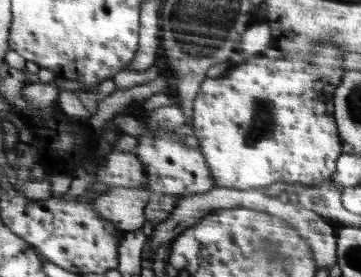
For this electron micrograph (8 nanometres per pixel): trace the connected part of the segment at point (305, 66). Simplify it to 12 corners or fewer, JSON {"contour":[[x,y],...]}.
{"contour":[[343,51],[258,55],[200,86],[214,188],[321,186]]}

